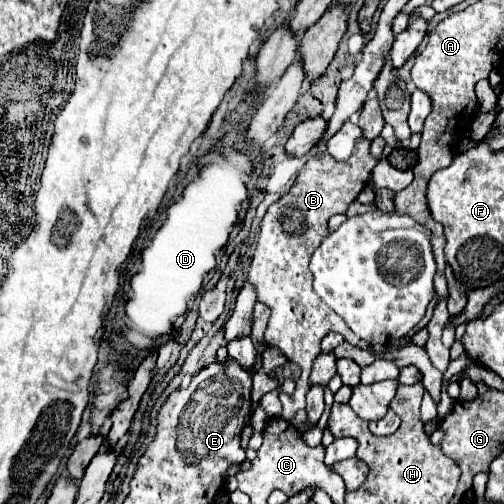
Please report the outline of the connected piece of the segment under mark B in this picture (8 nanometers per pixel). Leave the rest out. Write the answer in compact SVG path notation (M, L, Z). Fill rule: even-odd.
M367 139L359 141L349 161L335 161L327 153L313 155L301 169L295 185L277 203L269 207L269 211L261 221L261 233L247 279L255 283L257 299L271 309L271 317L265 329L265 343L271 347L279 347L289 361L301 365L303 369L301 377L297 379L295 393L279 395L283 403L281 417L287 421L293 417L295 411L305 409L311 363L321 353L319 343L323 335L327 335L329 331L337 331L345 337L345 341L373 351L371 345L359 341L359 337L351 333L347 323L337 313L327 309L327 305L323 305L323 301L317 297L317 293L311 287L309 259L311 253L319 247L319 241L329 233L327 231L329 217L347 211L347 207L357 199L359 191L367 185L375 165L377 159L371 157Z

